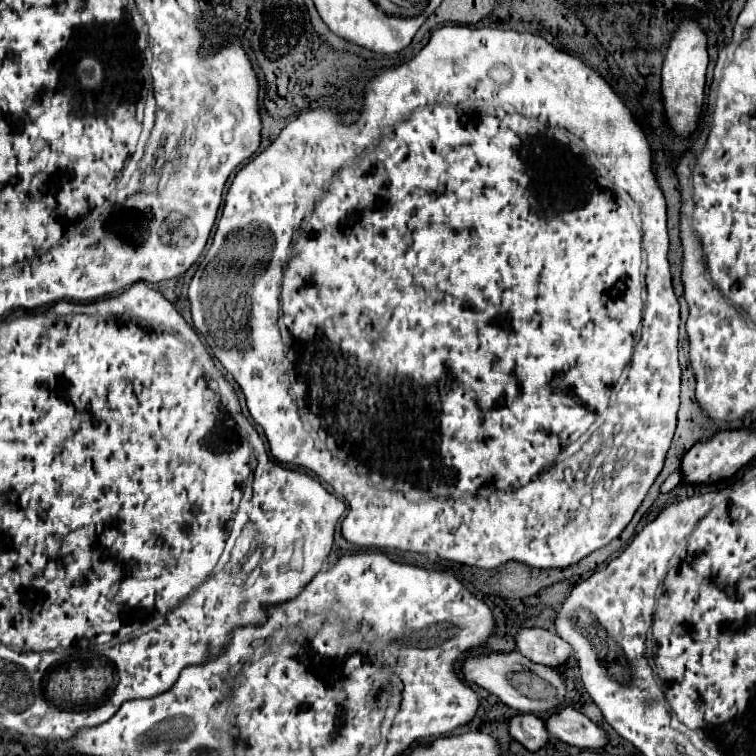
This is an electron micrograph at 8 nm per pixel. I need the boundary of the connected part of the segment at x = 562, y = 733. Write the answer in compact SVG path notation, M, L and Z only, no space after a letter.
M571 706L557 710L551 718L545 720L545 724L553 736L581 750L601 750L609 742L603 728L593 724L587 716Z

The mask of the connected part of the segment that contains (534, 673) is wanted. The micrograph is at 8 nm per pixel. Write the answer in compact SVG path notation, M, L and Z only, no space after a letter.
M473 652L463 662L463 676L469 682L489 690L501 702L505 702L511 710L519 714L551 714L565 700L565 682L559 670L549 666L539 666L527 660L519 652L511 654L481 654Z

